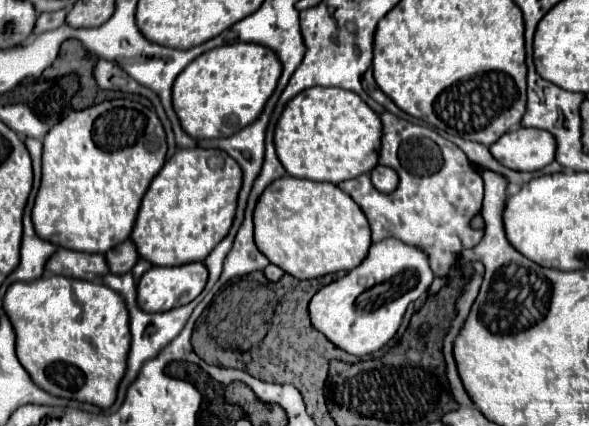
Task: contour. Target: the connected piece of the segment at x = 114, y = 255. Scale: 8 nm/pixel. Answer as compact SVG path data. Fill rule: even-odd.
M130 239L106 253L106 261L108 261L112 273L128 273L128 271L132 271L132 267L136 265L138 259L140 259L140 255L136 251L134 241L130 241Z

